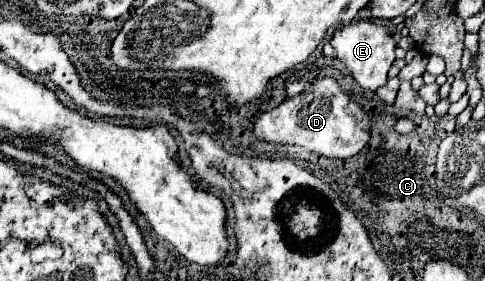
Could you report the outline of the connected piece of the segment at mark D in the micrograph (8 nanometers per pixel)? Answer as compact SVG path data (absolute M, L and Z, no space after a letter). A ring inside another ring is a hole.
M319 78L305 92L287 98L277 108L265 112L255 124L255 136L265 142L297 144L329 158L349 158L361 152L371 138L371 118L353 102L335 78Z

